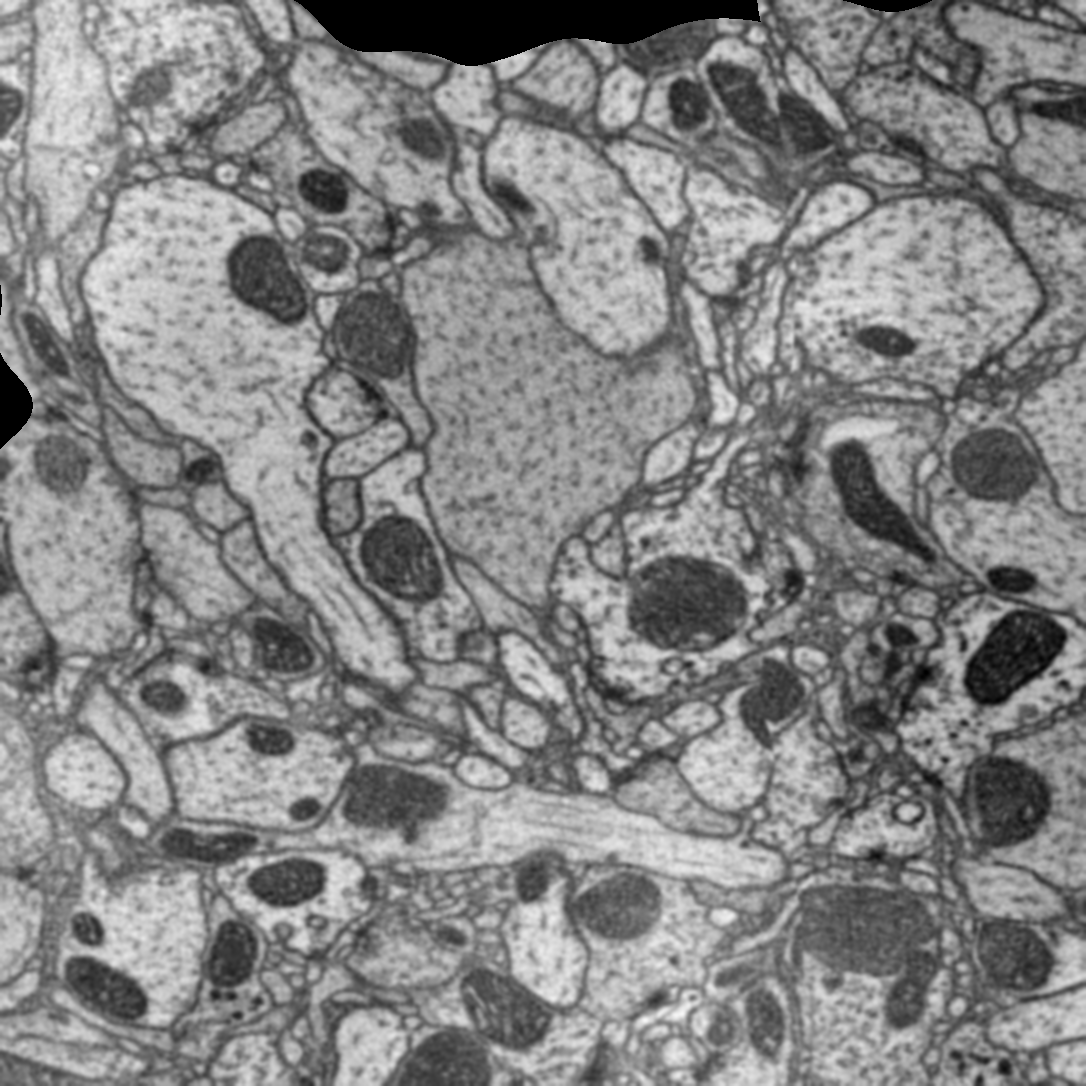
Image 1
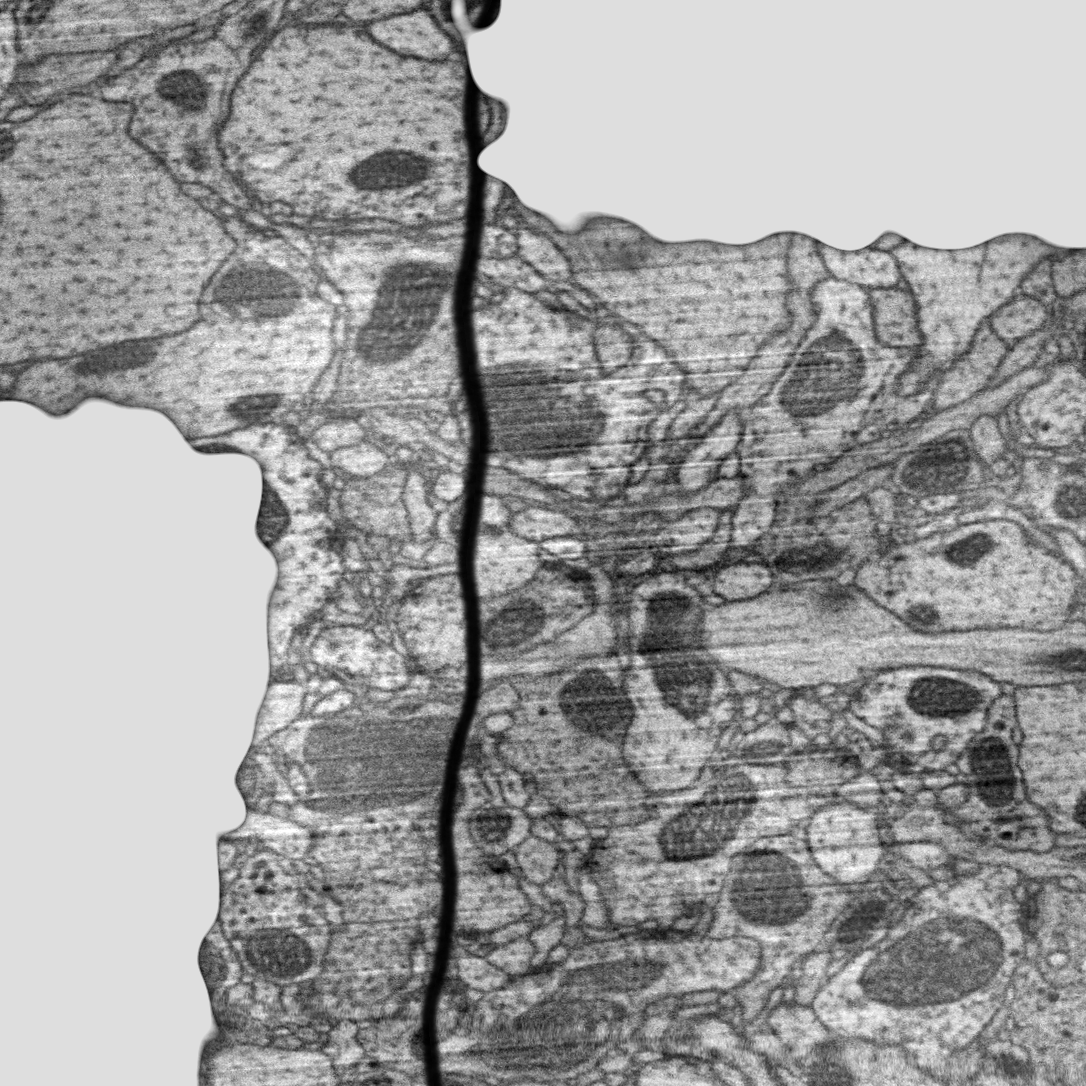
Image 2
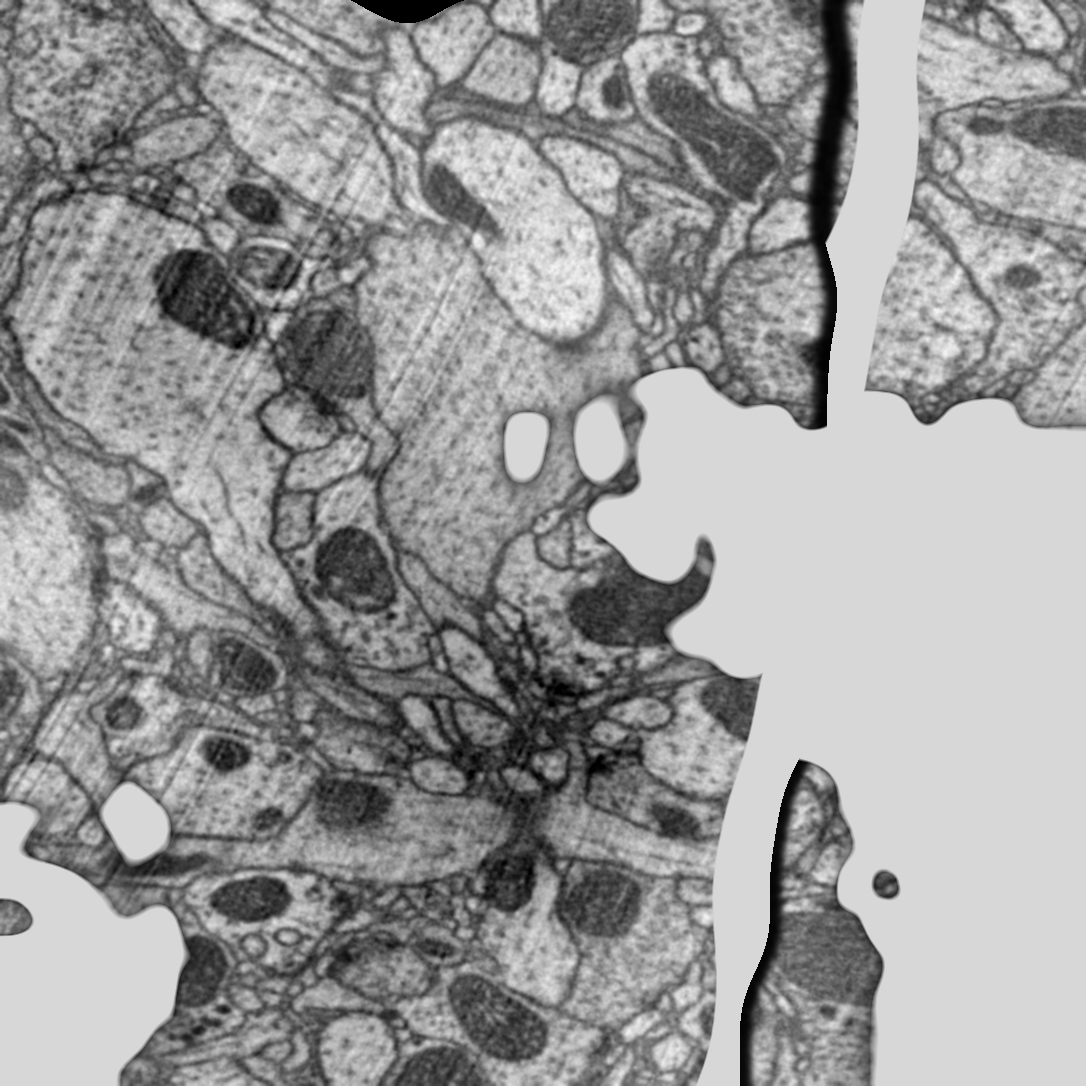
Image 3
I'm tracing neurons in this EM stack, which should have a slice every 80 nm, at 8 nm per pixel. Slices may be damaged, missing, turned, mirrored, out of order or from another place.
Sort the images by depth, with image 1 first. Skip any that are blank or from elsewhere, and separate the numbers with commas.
1, 3, 2

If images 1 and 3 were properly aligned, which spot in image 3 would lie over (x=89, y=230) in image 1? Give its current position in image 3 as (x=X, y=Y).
(x=10, y=251)

